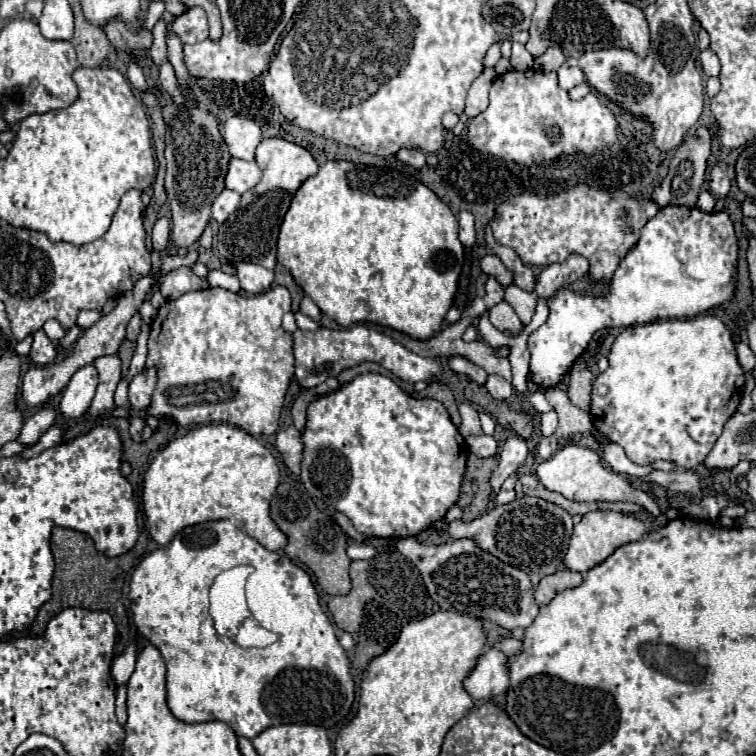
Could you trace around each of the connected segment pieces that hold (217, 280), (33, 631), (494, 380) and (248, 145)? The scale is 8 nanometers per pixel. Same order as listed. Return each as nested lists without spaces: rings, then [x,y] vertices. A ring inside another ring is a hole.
[[[210,271],[206,279],[208,279],[208,285],[210,285],[210,287],[220,287],[220,289],[234,291],[234,293],[240,291],[240,287],[238,287],[238,277],[236,277],[236,275],[228,275],[228,273],[224,273],[224,271]]]
[[[66,527],[52,529],[50,545],[52,545],[54,561],[56,561],[56,571],[54,571],[54,579],[52,579],[52,597],[48,603],[44,603],[44,607],[40,607],[40,613],[36,615],[34,623],[30,625],[30,635],[34,635],[34,637],[42,635],[48,621],[52,619],[52,615],[60,613],[62,609],[82,607],[82,609],[90,609],[90,611],[108,611],[116,619],[120,637],[126,639],[130,633],[130,621],[128,621],[128,609],[124,605],[122,593],[124,593],[126,579],[130,577],[138,559],[146,551],[144,537],[138,541],[138,545],[132,551],[128,551],[120,557],[106,557],[106,555],[98,553],[88,535],[74,531],[74,529],[66,529]]]
[[[490,375],[490,377],[488,377],[486,389],[488,389],[488,393],[490,393],[494,399],[500,399],[500,401],[506,401],[506,399],[514,393],[514,387],[512,387],[506,379],[502,379],[502,377],[498,377],[498,375]]]
[[[242,115],[228,117],[222,125],[222,135],[232,157],[254,161],[254,149],[262,141],[262,131],[252,119]]]

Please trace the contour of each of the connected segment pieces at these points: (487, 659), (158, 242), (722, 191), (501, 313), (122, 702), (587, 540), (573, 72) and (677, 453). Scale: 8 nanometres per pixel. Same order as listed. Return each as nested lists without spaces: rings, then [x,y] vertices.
[[[488,647],[476,661],[476,667],[464,677],[464,689],[474,701],[490,701],[508,689],[506,655]]]
[[[162,215],[162,217],[158,217],[158,221],[152,227],[154,249],[164,249],[168,243],[168,235],[170,235],[170,217]]]
[[[714,167],[714,169],[712,169],[710,181],[708,181],[708,189],[710,189],[710,193],[720,195],[720,197],[728,195],[728,191],[730,191],[730,181],[728,181],[728,177],[724,175],[724,171],[722,171],[720,167]]]
[[[500,301],[498,305],[494,305],[488,311],[488,317],[490,317],[490,323],[500,331],[510,331],[512,335],[520,335],[524,331],[524,325],[520,323],[518,315],[506,301]]]
[[[124,685],[118,687],[116,693],[118,693],[118,695],[116,695],[115,700],[115,714],[118,723],[124,727],[124,725],[126,725],[126,687],[124,687]]]
[[[594,511],[594,513],[586,513],[582,517],[582,521],[578,525],[574,525],[574,533],[564,557],[564,565],[572,571],[578,573],[586,573],[592,567],[604,563],[604,559],[608,559],[608,555],[612,555],[618,547],[638,541],[644,535],[644,523],[632,515],[624,515],[624,513],[614,513],[614,511]]]
[[[560,67],[558,69],[558,83],[560,83],[560,87],[562,89],[566,89],[566,91],[570,91],[570,89],[574,89],[576,85],[580,85],[580,83],[584,83],[586,79],[584,79],[584,71],[580,71],[580,67]]]
[[[714,315],[694,319],[662,319],[624,329],[612,343],[608,369],[592,383],[590,417],[598,433],[618,443],[636,465],[650,465],[658,459],[672,461],[680,469],[696,469],[722,435],[724,423],[734,415],[742,399],[744,373],[736,359],[730,329]]]

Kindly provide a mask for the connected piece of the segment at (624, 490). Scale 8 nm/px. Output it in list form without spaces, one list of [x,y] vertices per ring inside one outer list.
[[[566,445],[562,449],[558,449],[550,459],[542,461],[536,467],[536,477],[548,491],[562,493],[566,499],[572,499],[572,501],[582,501],[582,503],[586,503],[586,501],[630,501],[630,503],[642,505],[654,517],[662,514],[660,507],[648,493],[634,489],[628,483],[628,477],[606,469],[600,461],[600,455],[588,447]]]

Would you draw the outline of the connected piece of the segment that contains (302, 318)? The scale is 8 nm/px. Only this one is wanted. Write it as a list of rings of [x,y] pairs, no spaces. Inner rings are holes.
[[[298,311],[298,313],[295,313],[295,319],[298,328],[302,329],[302,331],[315,331],[320,326],[318,323],[316,323],[300,311]]]

